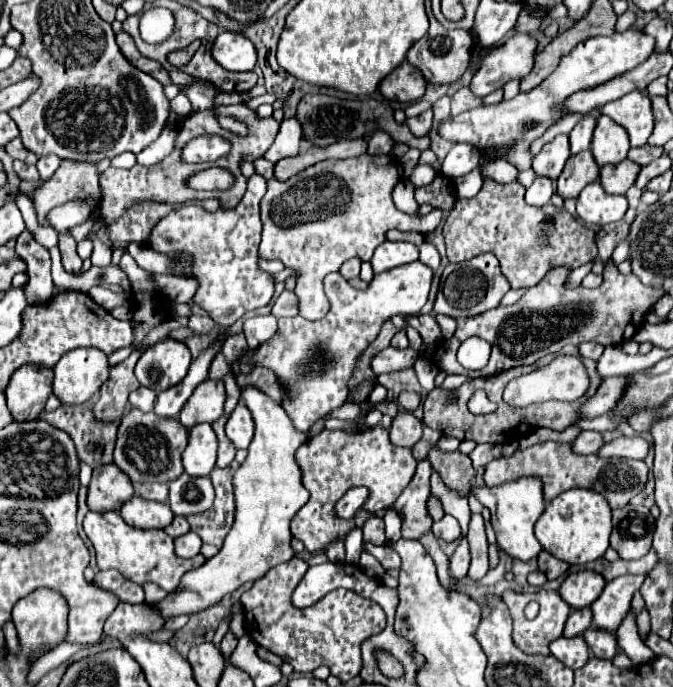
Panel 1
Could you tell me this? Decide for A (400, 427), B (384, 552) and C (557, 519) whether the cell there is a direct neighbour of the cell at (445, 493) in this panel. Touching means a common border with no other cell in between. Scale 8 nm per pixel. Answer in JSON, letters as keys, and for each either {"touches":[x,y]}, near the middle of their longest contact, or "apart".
{"A":"apart","B":"apart","C":"apart"}

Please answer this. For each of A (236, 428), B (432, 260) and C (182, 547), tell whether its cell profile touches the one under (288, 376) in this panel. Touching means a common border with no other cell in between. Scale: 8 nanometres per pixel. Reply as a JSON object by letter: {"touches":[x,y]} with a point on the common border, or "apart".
{"A":"apart","B":{"touches":[426,265]},"C":"apart"}

